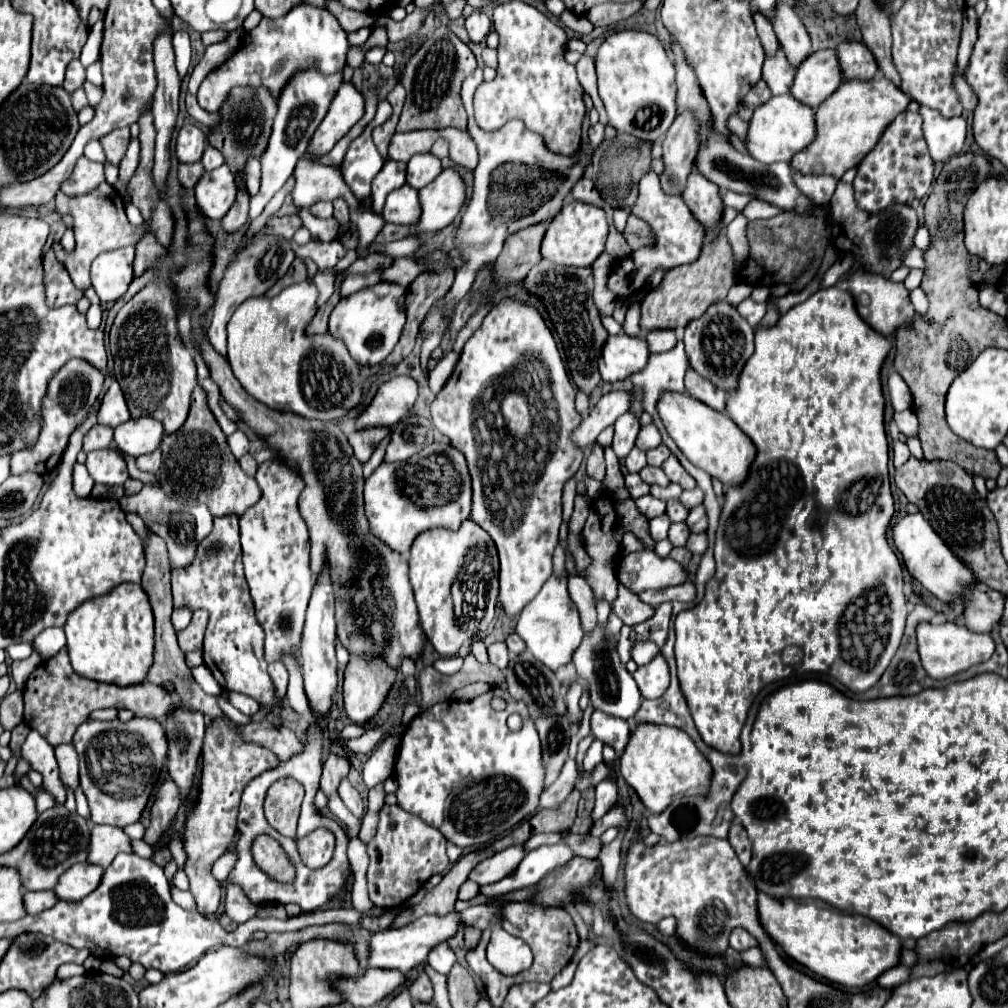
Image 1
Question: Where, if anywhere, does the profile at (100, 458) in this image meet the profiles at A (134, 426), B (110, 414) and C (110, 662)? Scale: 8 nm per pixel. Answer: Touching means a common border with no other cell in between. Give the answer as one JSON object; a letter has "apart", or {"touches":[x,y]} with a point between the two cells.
{"A":{"touches":[117,449]},"B":"apart","C":"apart"}

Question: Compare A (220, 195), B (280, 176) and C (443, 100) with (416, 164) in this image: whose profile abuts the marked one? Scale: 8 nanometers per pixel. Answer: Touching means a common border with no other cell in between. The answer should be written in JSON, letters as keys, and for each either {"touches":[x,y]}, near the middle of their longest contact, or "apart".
{"A":"apart","B":"apart","C":"apart"}

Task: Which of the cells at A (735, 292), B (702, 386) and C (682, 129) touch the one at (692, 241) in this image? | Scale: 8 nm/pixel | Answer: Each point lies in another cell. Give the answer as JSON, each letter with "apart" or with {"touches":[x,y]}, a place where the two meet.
{"A":"apart","B":"apart","C":{"touches":[663,189]}}

